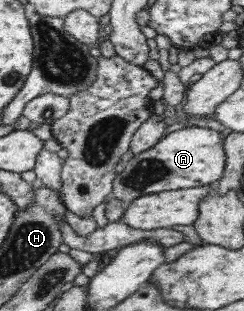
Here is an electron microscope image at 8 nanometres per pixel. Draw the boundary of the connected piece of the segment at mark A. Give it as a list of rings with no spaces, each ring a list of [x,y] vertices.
[[[189,126],[188,128],[176,130],[164,137],[157,145],[147,149],[143,153],[132,157],[130,161],[124,161],[118,168],[118,175],[115,181],[115,192],[112,196],[124,202],[132,202],[138,197],[162,193],[164,191],[174,191],[178,189],[194,189],[213,185],[221,179],[225,170],[226,155],[224,153],[224,143],[220,133],[214,129],[204,129],[204,127]]]

